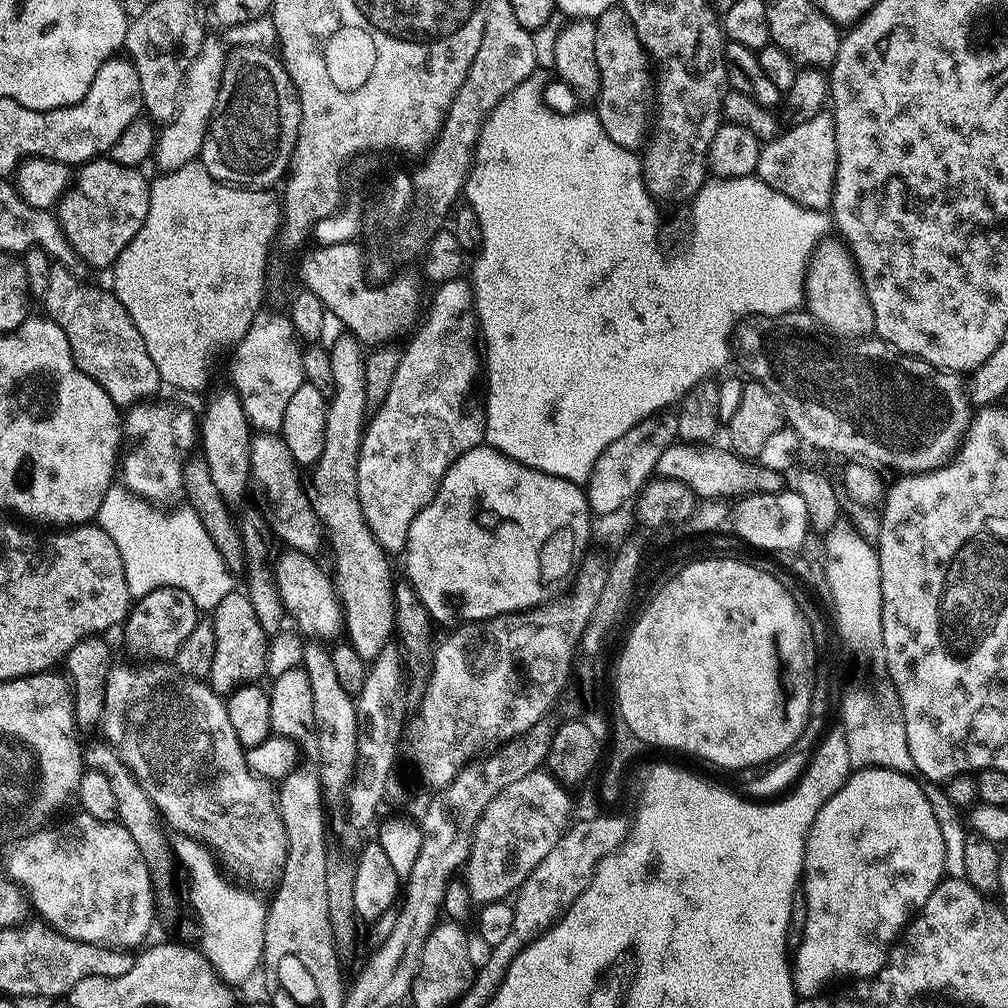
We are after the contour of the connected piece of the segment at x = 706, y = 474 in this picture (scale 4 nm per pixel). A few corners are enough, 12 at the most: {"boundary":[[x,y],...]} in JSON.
{"boundary":[[677,442],[659,477],[701,499],[783,491],[785,475],[714,444]]}

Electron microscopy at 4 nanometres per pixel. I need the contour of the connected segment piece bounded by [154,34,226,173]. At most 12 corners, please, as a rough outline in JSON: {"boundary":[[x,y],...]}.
{"boundary":[[205,35],[176,113],[159,129],[161,173],[199,157],[226,45]]}

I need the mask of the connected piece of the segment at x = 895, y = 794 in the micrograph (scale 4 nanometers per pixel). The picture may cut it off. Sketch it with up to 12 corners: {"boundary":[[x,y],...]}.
{"boundary":[[853,771],[804,840],[797,997],[871,978],[945,879],[927,791]]}

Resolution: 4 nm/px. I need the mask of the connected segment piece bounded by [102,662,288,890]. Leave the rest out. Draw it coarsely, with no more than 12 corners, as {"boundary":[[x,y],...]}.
{"boundary":[[171,663],[108,673],[103,739],[169,829],[241,885],[288,858],[225,697]]}

